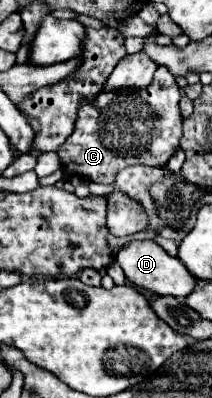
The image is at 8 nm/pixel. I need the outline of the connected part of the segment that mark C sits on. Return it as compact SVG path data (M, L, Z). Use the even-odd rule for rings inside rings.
M158 67L154 81L144 91L112 91L100 95L100 109L94 103L82 103L76 129L68 141L60 147L58 155L68 175L80 175L94 183L114 185L116 173L130 165L152 165L168 163L176 151L176 135L182 135L182 127L176 127L176 115L180 113L176 91L180 91L176 77L166 69ZM126 113L146 113L126 115ZM156 113L156 115L150 115Z

